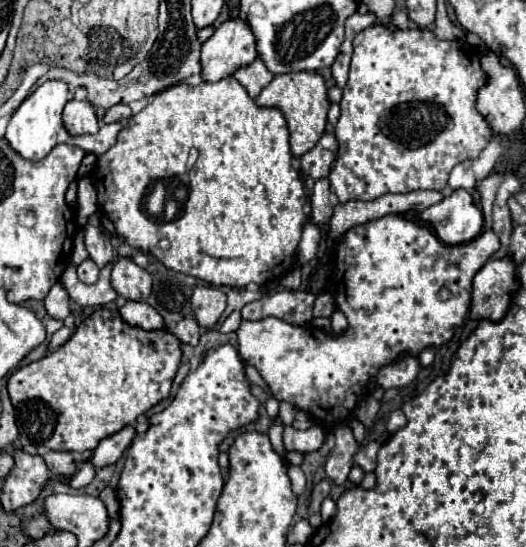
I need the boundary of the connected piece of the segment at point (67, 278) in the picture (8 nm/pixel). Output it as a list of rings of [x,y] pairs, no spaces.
[[[70,264],[66,268],[66,272],[62,274],[60,282],[64,284],[68,296],[80,304],[80,306],[102,306],[102,304],[108,304],[112,300],[118,298],[118,294],[114,292],[112,284],[110,284],[110,272],[112,272],[112,264],[108,264],[106,268],[100,270],[100,280],[92,286],[88,284],[82,284],[76,276],[76,266]]]

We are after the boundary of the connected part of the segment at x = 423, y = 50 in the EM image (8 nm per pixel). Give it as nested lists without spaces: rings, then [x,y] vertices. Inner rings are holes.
[[[376,24],[370,26],[366,30],[362,30],[360,34],[356,34],[354,38],[354,54],[352,54],[352,62],[350,62],[350,76],[348,76],[348,84],[344,88],[344,96],[340,100],[340,120],[334,128],[334,136],[338,140],[338,156],[336,162],[332,164],[328,182],[330,182],[330,190],[340,198],[340,202],[348,202],[348,200],[376,200],[378,196],[384,196],[388,192],[412,192],[412,190],[444,190],[446,182],[448,182],[448,174],[450,170],[464,162],[464,160],[476,160],[478,154],[486,148],[486,144],[492,140],[492,130],[486,124],[486,120],[482,118],[482,114],[476,110],[476,92],[480,86],[486,84],[486,74],[480,68],[480,58],[476,54],[476,50],[462,42],[462,40],[438,40],[434,36],[432,30],[428,28],[414,28],[414,30],[398,30],[398,32],[390,32],[386,26]]]

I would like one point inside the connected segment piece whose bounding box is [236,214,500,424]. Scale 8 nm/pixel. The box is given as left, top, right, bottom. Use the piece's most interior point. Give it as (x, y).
(325, 376)

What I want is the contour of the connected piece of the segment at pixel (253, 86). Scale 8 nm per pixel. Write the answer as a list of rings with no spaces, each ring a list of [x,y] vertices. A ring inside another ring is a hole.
[[[256,58],[250,66],[240,68],[234,74],[234,78],[246,88],[246,92],[248,92],[250,98],[256,98],[258,92],[262,92],[262,88],[266,84],[270,84],[270,80],[274,78],[274,74],[264,66],[264,62],[260,58]]]

